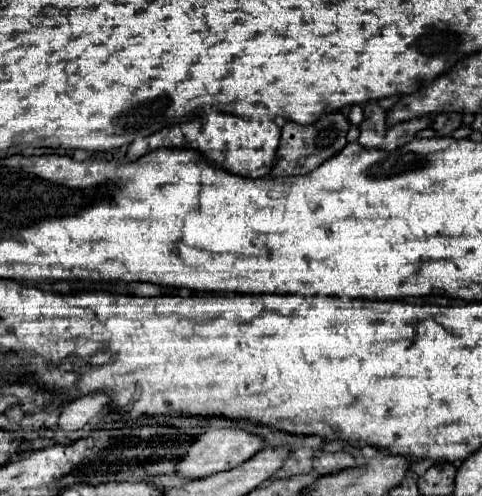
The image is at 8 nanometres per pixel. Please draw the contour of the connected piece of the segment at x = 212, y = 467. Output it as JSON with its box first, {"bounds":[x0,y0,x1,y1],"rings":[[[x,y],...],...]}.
{"bounds":[177,427,265,479],"rings":[[[223,427],[223,429],[207,429],[203,435],[199,435],[195,439],[195,443],[191,445],[191,449],[183,455],[183,463],[179,465],[177,475],[181,477],[191,477],[191,479],[201,479],[201,477],[209,477],[213,473],[219,471],[227,471],[233,469],[237,465],[241,465],[243,461],[247,461],[249,457],[253,457],[259,449],[265,447],[265,439],[261,435],[249,433],[245,429],[239,427]]]}

